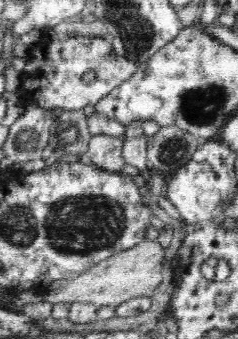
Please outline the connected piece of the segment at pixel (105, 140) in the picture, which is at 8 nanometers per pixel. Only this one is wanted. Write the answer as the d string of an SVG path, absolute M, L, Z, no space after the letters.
M92 135L85 155L91 159L93 165L117 172L126 163L122 156L122 147L125 138L111 135Z

